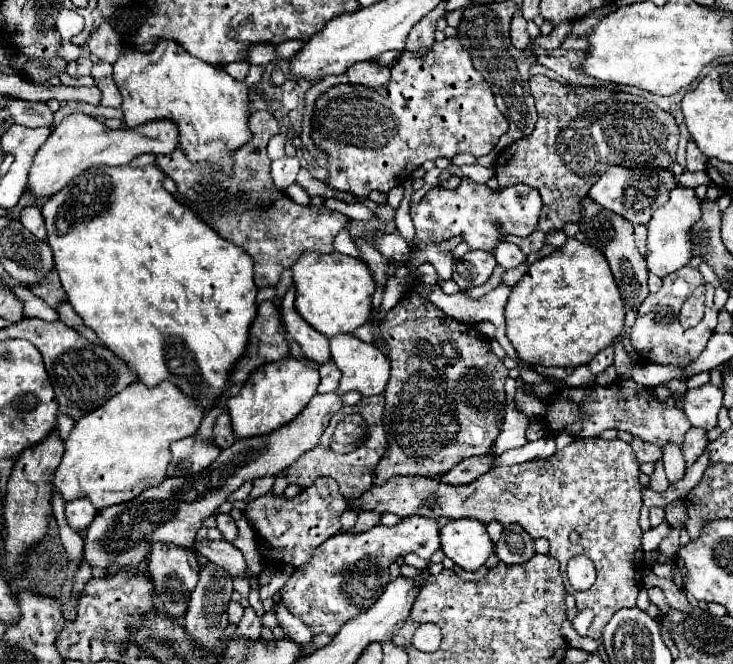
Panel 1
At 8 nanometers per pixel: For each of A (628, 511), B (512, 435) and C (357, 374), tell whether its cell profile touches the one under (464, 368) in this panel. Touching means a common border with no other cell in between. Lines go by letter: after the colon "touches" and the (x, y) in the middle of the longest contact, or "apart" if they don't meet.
A: touches (403, 474)
B: touches (505, 393)
C: touches (390, 373)

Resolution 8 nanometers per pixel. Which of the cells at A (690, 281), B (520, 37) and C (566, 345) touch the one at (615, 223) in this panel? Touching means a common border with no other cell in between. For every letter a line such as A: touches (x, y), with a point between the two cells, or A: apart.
A: touches (643, 301)
B: apart
C: touches (610, 271)

